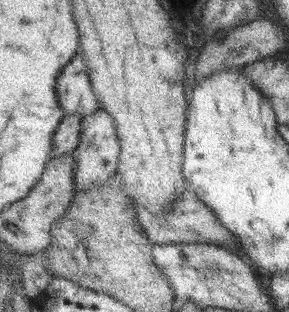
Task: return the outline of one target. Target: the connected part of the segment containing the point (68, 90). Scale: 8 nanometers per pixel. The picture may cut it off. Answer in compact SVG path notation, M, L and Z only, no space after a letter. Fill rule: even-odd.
M80 53L59 72L55 89L64 117L71 114L85 117L101 108Z

